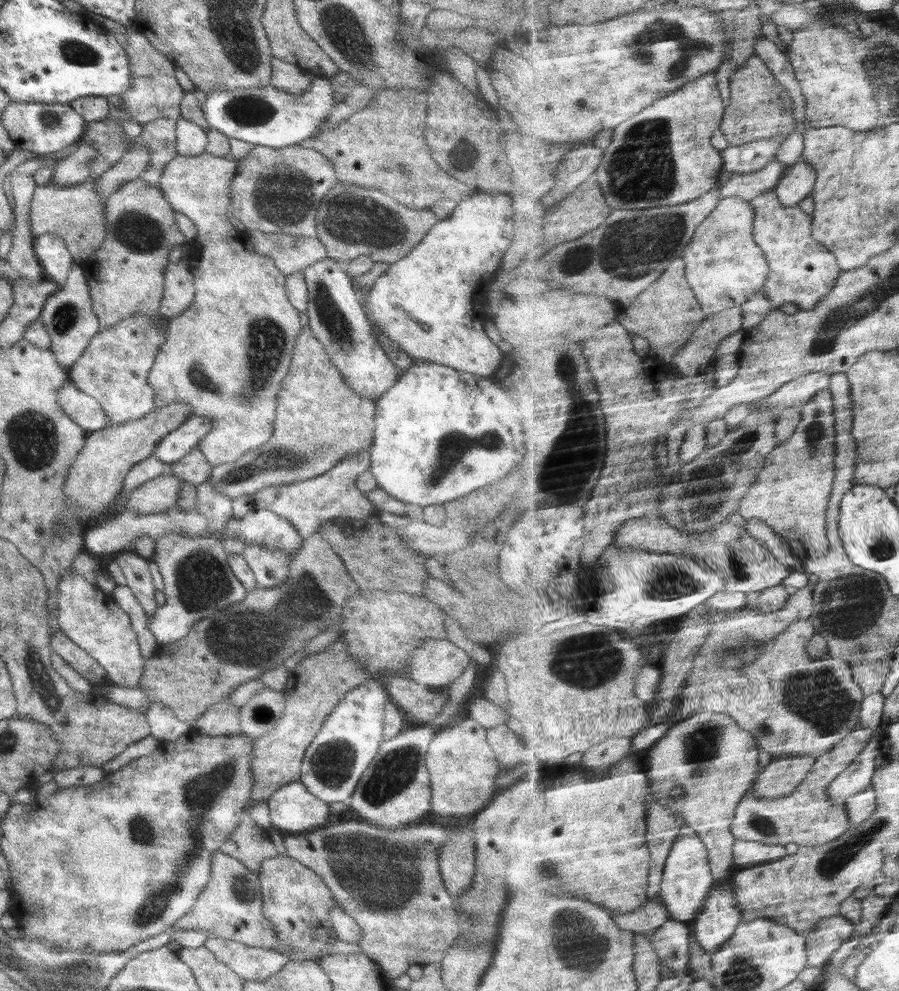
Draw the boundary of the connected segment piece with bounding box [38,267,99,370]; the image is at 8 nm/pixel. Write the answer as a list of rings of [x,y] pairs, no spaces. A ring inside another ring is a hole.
[[[78,267],[71,269],[62,290],[52,293],[46,299],[38,320],[48,332],[52,341],[50,350],[54,353],[60,368],[70,369],[99,331],[99,320],[94,314],[87,278],[82,270]]]

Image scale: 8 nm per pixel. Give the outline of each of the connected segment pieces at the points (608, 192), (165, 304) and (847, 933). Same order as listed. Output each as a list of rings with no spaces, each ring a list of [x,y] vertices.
[[[712,72],[670,93],[666,98],[658,100],[658,103],[618,126],[612,143],[605,149],[603,163],[596,172],[610,206],[617,210],[678,206],[700,200],[701,196],[716,189],[725,170],[725,157],[722,156],[721,150],[712,145],[712,136],[714,132],[721,130],[727,108],[721,88],[718,88],[718,74]]]
[[[168,262],[163,268],[163,297],[159,313],[168,317],[182,314],[194,302],[195,278],[188,262]]]
[[[840,913],[823,919],[813,934],[807,937],[809,966],[828,966],[837,950],[858,935],[857,927],[857,924]]]

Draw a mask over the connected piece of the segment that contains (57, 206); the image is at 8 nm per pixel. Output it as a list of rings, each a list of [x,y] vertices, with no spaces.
[[[94,182],[79,183],[64,188],[35,185],[30,201],[31,233],[34,237],[54,233],[62,237],[67,251],[73,256],[73,262],[80,266],[91,254],[94,254],[106,238],[105,208],[96,194]]]

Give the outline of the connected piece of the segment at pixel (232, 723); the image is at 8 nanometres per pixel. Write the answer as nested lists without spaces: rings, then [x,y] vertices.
[[[229,697],[221,698],[208,707],[198,720],[194,721],[194,728],[206,736],[228,736],[241,732],[239,719],[240,706],[234,706]]]

